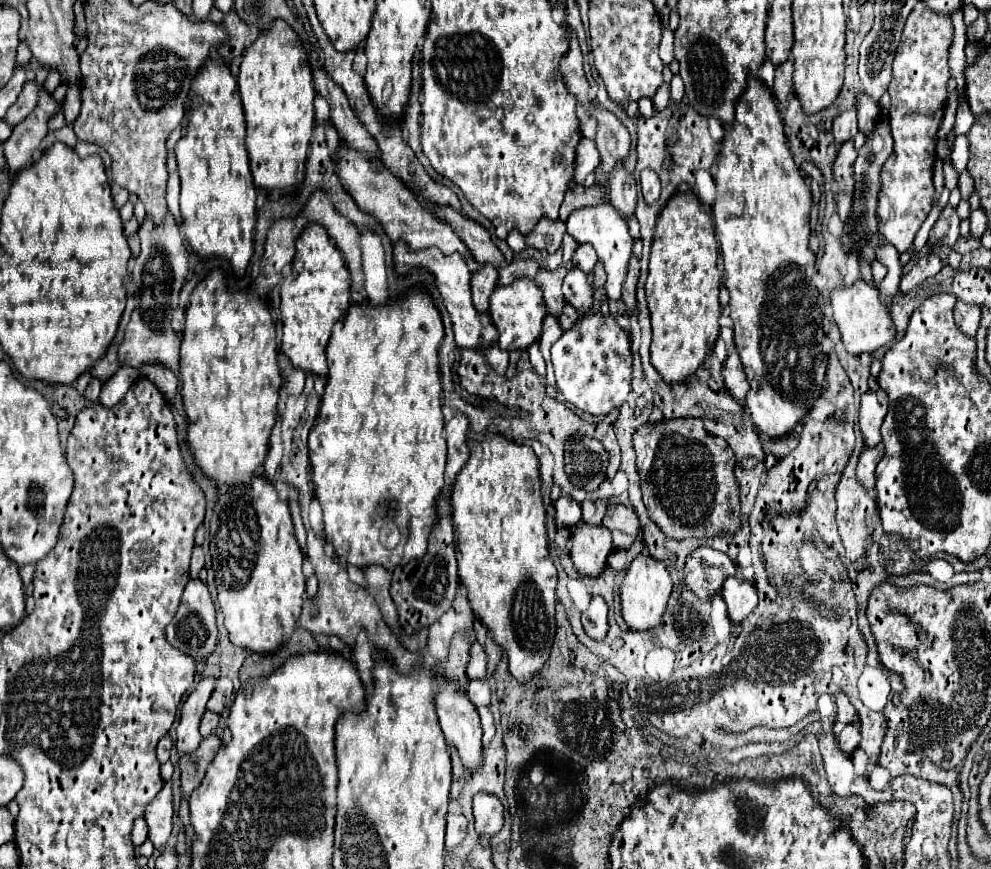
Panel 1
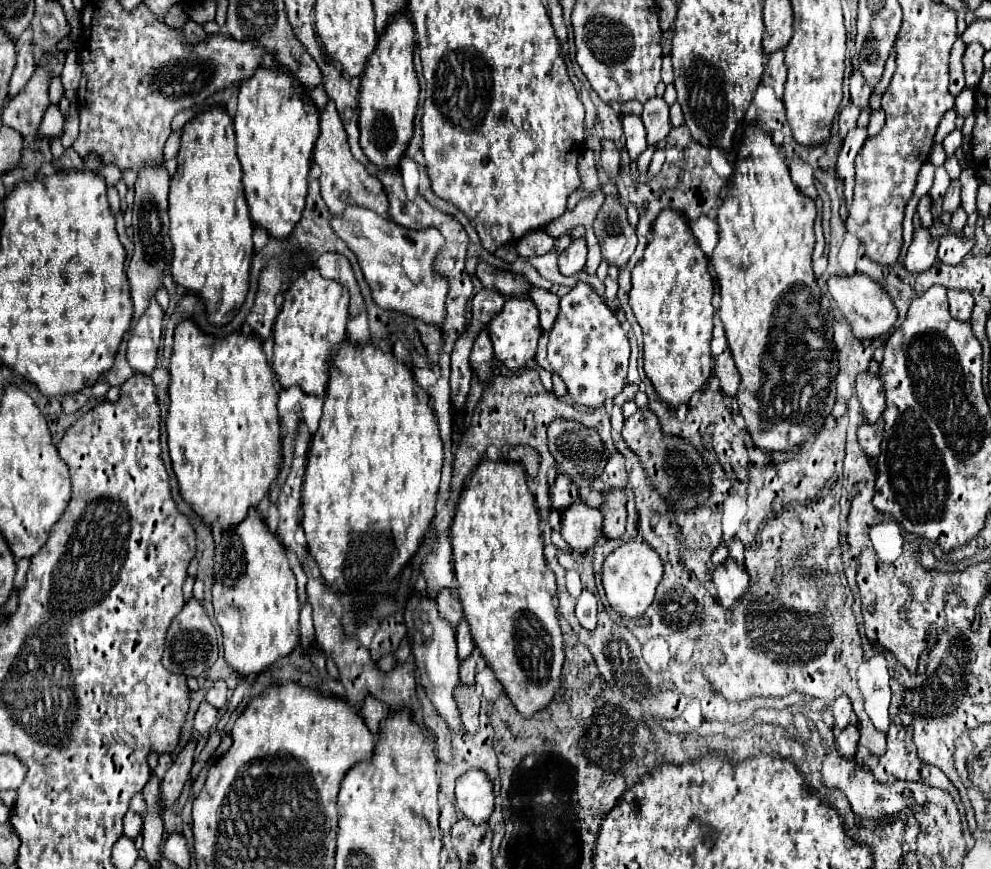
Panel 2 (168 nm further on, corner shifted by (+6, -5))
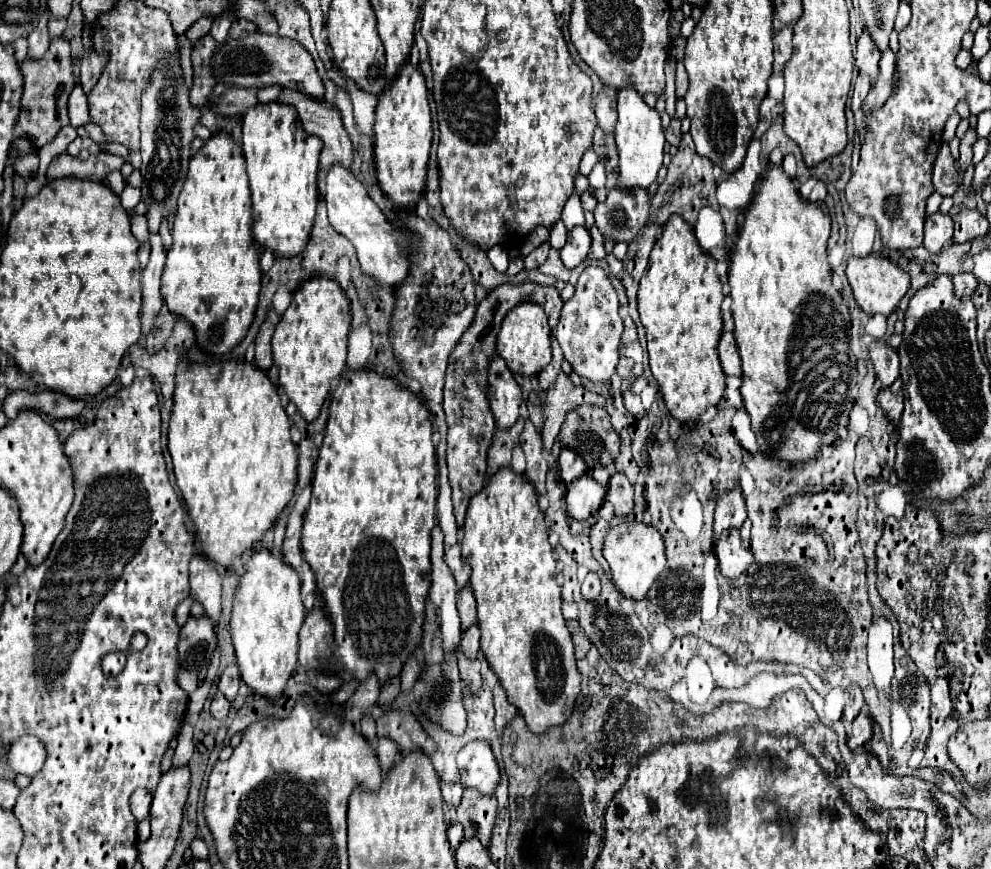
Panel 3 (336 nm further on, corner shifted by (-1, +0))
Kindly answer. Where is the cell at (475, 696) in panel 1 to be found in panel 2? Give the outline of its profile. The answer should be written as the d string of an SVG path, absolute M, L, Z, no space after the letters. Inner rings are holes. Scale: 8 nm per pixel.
M469 657L467 661L461 663L461 683L465 685L475 685L475 661L473 657Z

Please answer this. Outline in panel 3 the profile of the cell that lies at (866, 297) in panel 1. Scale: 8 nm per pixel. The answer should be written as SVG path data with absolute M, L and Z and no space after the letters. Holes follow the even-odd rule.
M868 254L864 258L852 256L846 266L846 276L848 276L848 282L852 286L858 306L868 316L874 316L874 314L890 316L896 310L902 296L910 288L910 274L906 270L902 270L894 260L890 260L888 256L882 256L882 254Z

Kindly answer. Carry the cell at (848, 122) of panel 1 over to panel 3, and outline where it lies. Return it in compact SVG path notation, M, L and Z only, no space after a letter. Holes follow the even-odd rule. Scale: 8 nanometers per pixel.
M860 74L860 76L856 78L856 82L854 82L854 90L852 90L852 92L854 92L854 94L852 94L852 110L854 110L854 112L858 112L858 110L860 110L862 102L866 100L866 94L868 94L870 86L872 86L870 76Z

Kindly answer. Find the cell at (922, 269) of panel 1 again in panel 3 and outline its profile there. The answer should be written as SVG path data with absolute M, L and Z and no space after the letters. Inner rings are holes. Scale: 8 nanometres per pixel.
M930 214L926 218L926 226L924 226L924 246L930 252L938 252L942 250L942 246L950 244L954 234L954 222L950 218L950 214Z

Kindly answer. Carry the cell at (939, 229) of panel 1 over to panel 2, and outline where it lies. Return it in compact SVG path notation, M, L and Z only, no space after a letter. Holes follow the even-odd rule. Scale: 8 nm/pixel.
M955 181L955 183L951 183L951 187L947 189L947 193L945 193L945 197L943 197L943 213L955 213L955 209L961 205L961 201L959 201L959 181Z

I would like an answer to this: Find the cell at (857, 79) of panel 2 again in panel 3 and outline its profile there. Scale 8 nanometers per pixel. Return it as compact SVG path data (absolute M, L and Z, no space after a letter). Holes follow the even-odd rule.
M864 30L862 36L858 38L856 46L856 66L860 72L870 74L870 78L876 78L878 74L878 60L880 60L880 50L870 38L870 34Z

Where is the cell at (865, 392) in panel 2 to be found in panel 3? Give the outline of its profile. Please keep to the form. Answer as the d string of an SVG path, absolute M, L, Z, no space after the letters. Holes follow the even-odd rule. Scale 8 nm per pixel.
M872 342L870 344L870 358L872 358L872 366L876 370L878 380L882 382L882 388L890 386L900 374L898 350L892 348L888 342Z

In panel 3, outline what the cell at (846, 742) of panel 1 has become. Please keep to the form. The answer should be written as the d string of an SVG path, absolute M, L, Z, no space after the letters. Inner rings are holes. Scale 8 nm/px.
M860 712L858 718L852 722L852 732L850 732L850 736L848 736L848 746L850 746L850 750L856 750L856 748L864 746L864 744L870 740L870 736L872 736L872 726L874 726L874 722L872 722L872 718L868 716L868 712Z

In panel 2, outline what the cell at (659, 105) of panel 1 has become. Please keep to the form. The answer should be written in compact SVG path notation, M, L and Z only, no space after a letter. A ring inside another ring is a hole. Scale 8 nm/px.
M649 99L643 105L643 113L641 113L641 121L647 129L647 145L653 147L655 143L663 141L667 137L667 131L671 129L671 121L669 121L669 105L661 99Z

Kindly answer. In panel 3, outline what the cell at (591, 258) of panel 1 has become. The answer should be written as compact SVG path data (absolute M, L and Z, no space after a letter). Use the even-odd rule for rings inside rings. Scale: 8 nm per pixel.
M574 226L568 232L568 242L566 246L560 250L560 258L566 266L574 268L578 266L590 252L590 234L584 226Z

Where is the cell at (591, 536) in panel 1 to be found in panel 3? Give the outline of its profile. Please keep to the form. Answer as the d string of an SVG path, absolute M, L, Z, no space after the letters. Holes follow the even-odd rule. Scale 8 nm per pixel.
M590 472L576 478L566 490L566 508L574 520L586 520L596 514L606 496L606 488L598 484Z

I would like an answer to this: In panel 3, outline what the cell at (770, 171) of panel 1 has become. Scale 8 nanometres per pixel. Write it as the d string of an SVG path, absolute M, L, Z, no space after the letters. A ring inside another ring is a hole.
M772 164L744 216L728 270L734 300L734 336L742 358L740 392L744 408L752 418L752 428L764 454L790 464L808 462L818 456L822 446L836 442L838 428L848 424L860 388L856 356L850 350L848 306L832 284L832 270L826 258L830 216L824 204L812 206L802 200L796 184L782 168Z

